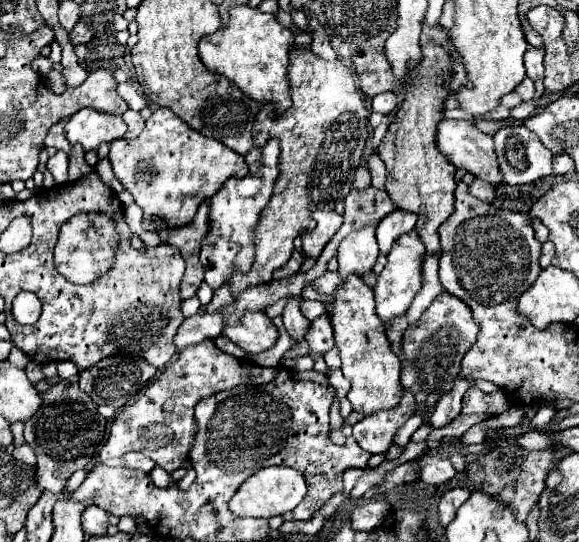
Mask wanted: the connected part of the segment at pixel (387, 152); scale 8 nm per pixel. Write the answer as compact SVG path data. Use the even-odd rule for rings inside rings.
M440 25L436 27L422 27L422 35L420 35L420 45L422 45L422 61L418 63L418 69L414 69L414 81L410 81L410 89L406 89L406 97L398 109L398 117L394 117L394 125L388 127L388 133L378 149L380 159L386 163L388 167L388 181L386 181L386 191L392 199L392 203L396 205L396 209L400 211L410 211L418 215L416 221L416 233L422 239L424 247L426 247L426 255L424 259L428 259L430 255L440 255L440 237L438 237L438 227L452 215L454 211L454 189L456 189L456 181L454 181L454 165L450 165L446 161L446 157L442 157L442 153L438 153L436 145L434 145L434 127L438 125L438 121L442 119L442 101L446 95L454 93L454 89L458 89L460 85L466 83L466 73L462 69L462 63L458 61L458 53L454 53L454 47L448 41L448 31L442 29Z

